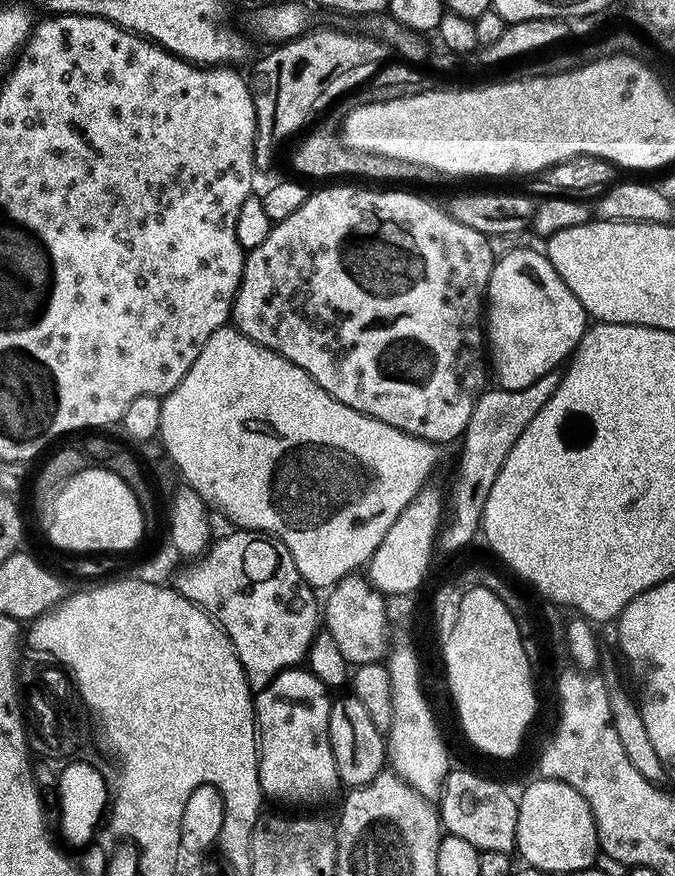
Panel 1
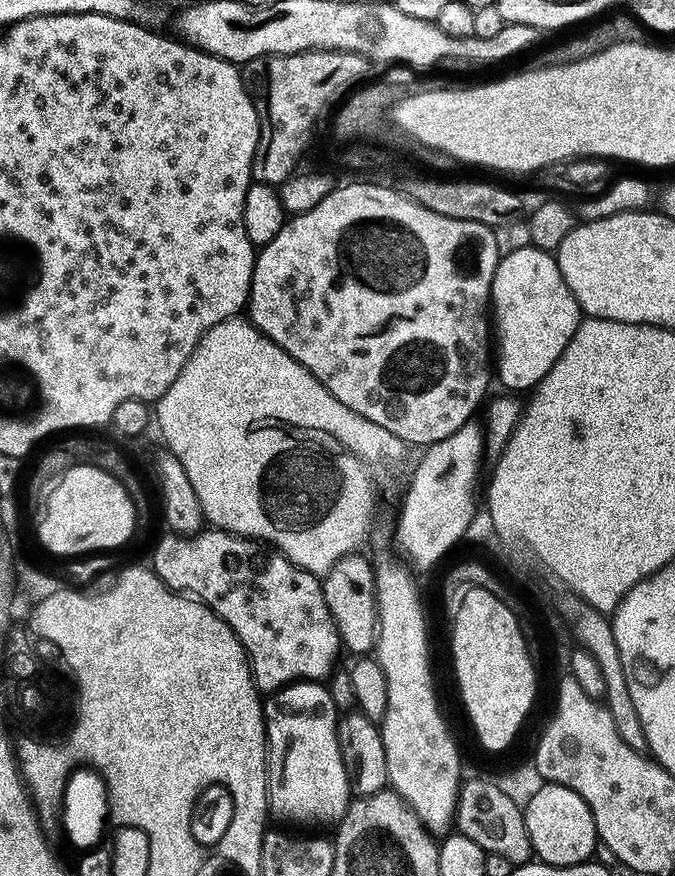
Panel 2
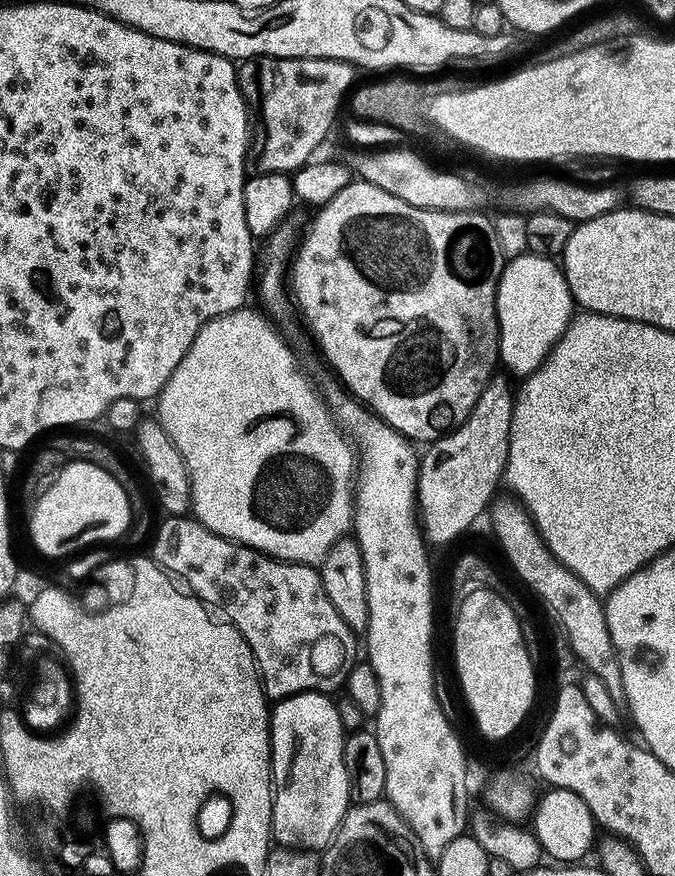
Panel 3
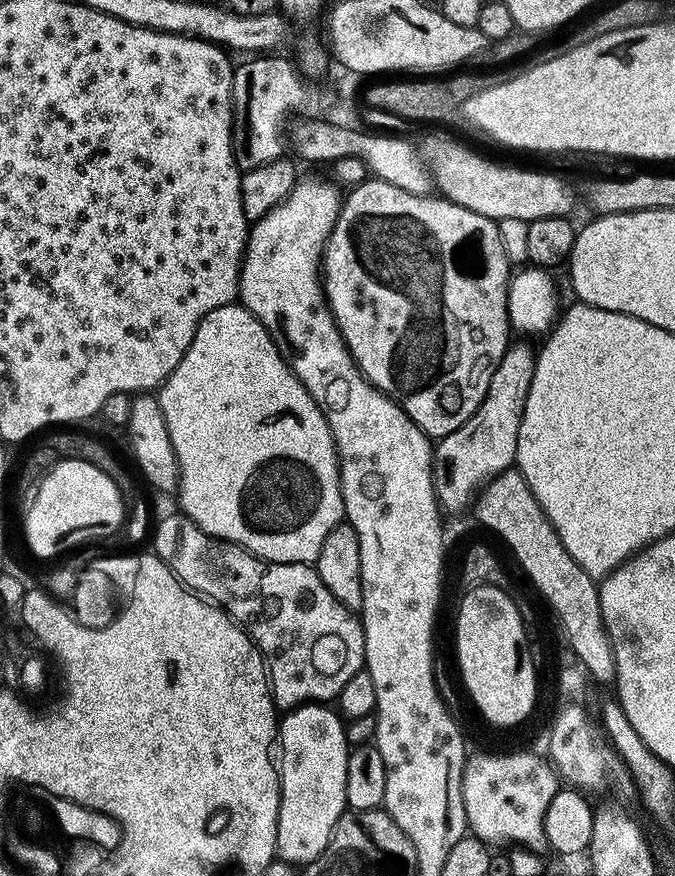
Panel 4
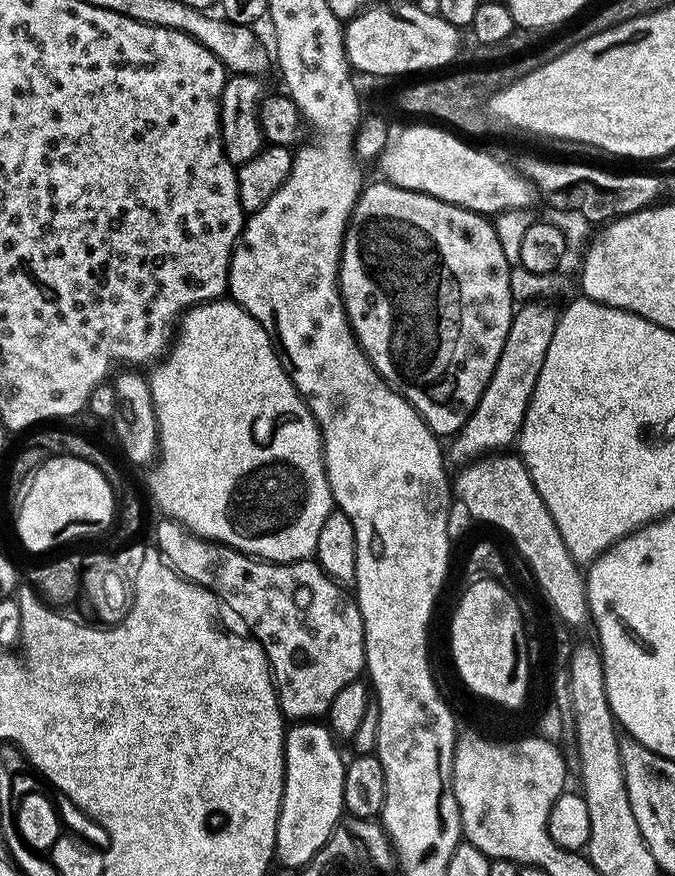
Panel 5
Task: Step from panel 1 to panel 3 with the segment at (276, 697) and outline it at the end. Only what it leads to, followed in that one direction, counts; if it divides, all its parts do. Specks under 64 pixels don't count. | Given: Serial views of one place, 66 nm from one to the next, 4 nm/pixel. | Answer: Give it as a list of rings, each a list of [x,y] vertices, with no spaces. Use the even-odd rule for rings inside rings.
[[[323,692],[287,696],[273,705],[269,728],[273,841],[314,852],[327,849],[352,802],[344,758],[346,733],[336,703]]]

